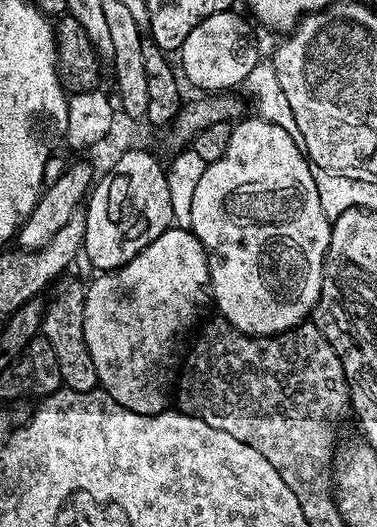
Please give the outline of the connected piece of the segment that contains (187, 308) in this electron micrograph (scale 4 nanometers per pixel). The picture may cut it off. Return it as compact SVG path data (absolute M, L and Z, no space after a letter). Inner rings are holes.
M173 226L158 234L130 263L113 268L99 278L92 285L89 283L84 293L84 337L99 387L126 406L126 410L147 416L165 411L169 407L168 395L174 392L188 331L201 323L200 311L210 304L208 253L192 231Z

